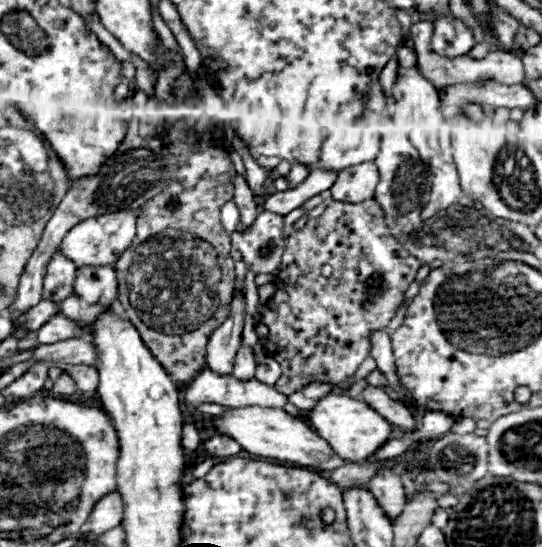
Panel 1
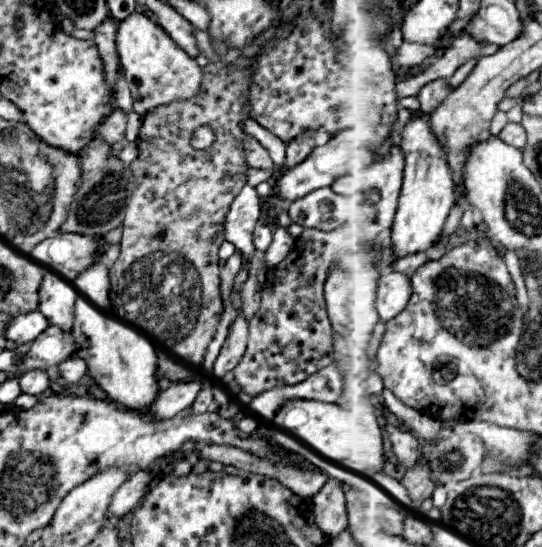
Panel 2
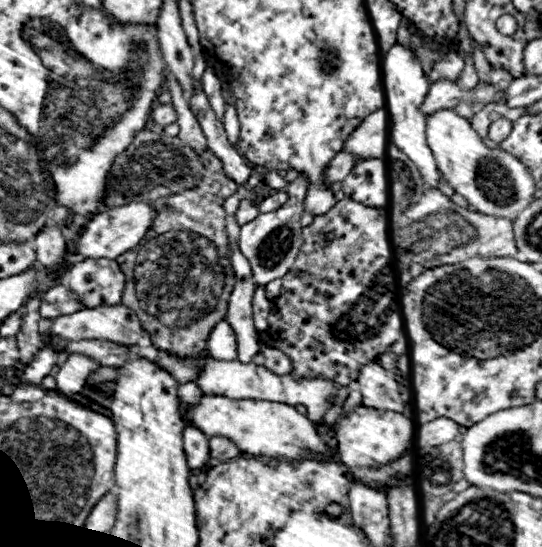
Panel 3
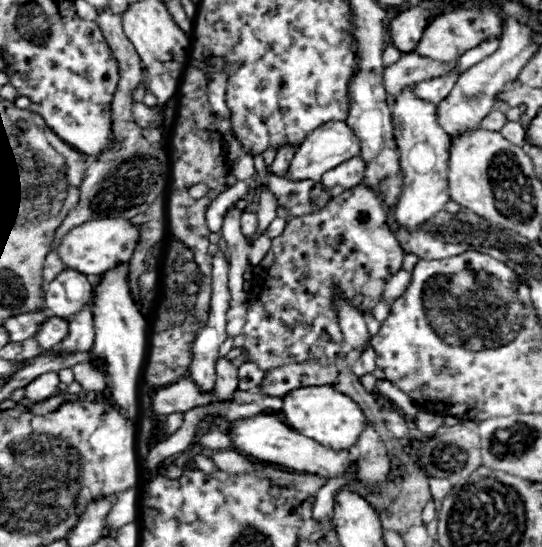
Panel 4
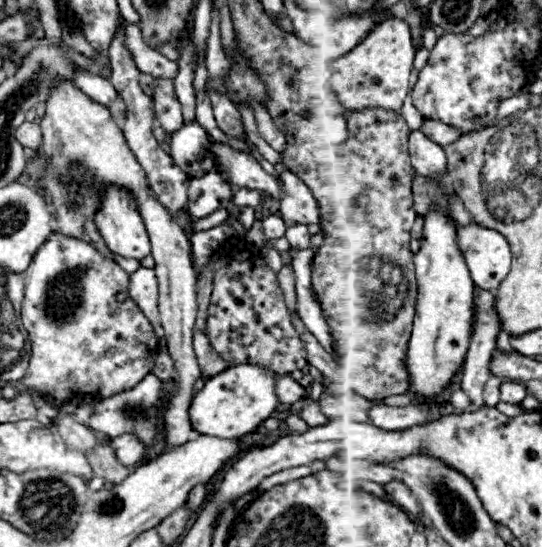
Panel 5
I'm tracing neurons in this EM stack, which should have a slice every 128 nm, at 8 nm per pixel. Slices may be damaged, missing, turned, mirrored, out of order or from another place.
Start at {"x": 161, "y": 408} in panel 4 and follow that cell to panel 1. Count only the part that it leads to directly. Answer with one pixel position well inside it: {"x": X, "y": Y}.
{"x": 228, "y": 391}

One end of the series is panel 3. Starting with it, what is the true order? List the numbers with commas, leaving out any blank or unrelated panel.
3, 1, 4, 2, 5

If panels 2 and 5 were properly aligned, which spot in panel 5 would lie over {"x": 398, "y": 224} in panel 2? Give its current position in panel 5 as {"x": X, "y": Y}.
{"x": 141, "y": 219}

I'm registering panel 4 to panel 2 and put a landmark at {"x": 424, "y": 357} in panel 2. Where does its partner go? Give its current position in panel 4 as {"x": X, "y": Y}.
{"x": 422, "y": 352}

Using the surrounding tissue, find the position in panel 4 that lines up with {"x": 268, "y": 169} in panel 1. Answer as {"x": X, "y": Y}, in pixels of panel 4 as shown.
{"x": 250, "y": 168}

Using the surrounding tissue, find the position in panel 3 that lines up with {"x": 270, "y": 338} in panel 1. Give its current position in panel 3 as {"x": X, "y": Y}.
{"x": 274, "y": 336}

